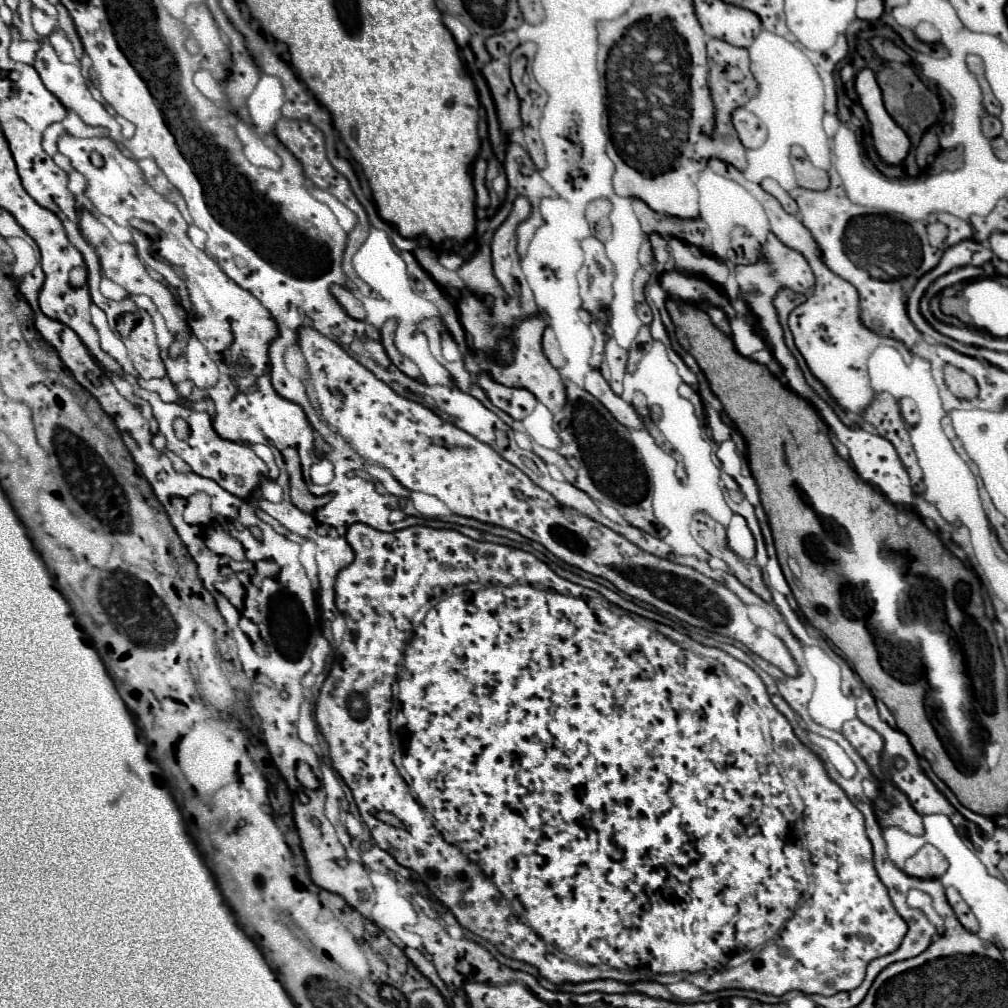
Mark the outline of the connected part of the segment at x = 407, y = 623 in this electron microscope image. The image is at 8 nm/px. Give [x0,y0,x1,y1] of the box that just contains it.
[315,523,907,997]

